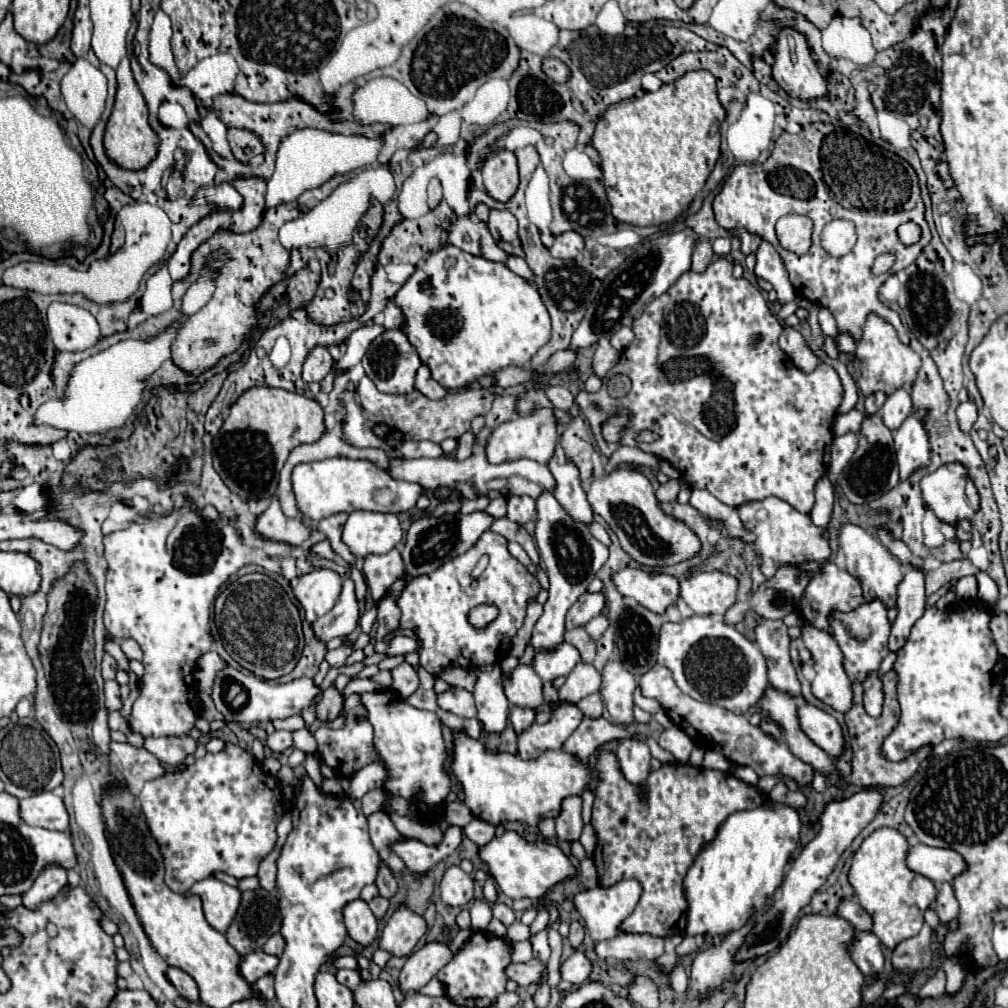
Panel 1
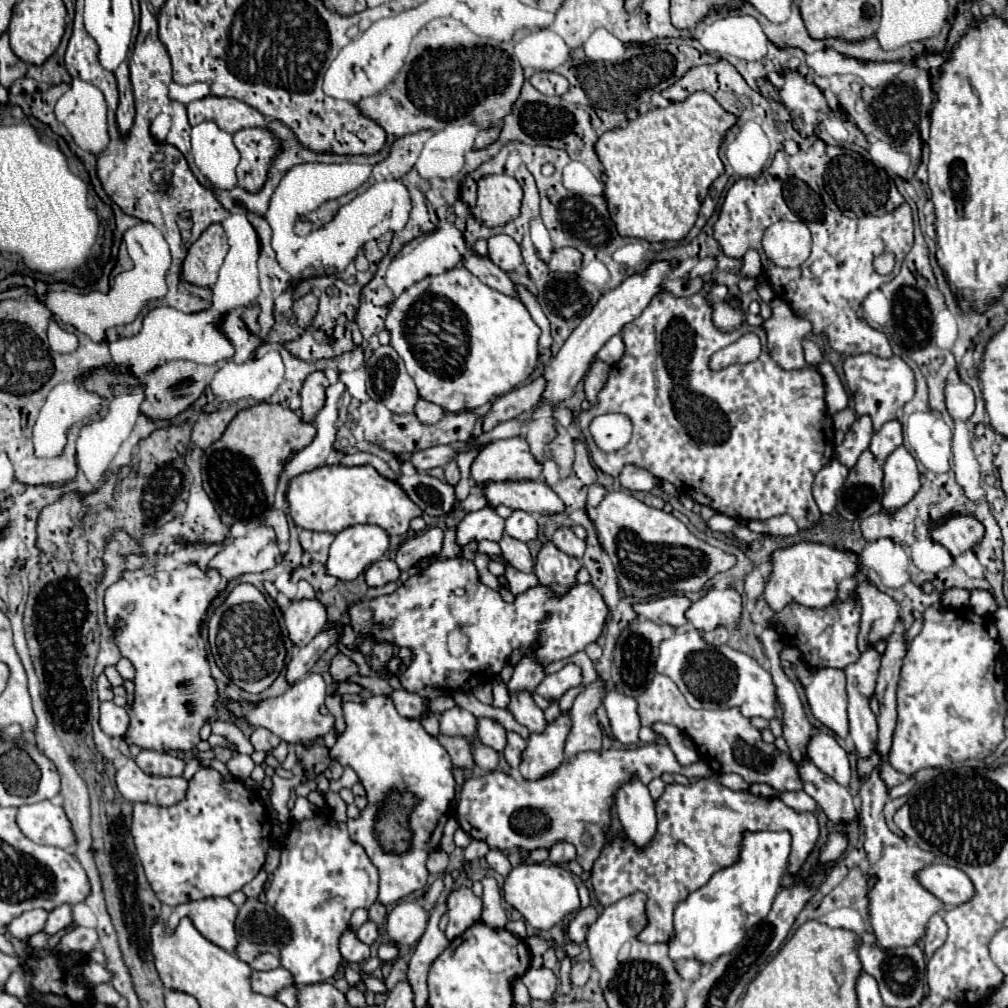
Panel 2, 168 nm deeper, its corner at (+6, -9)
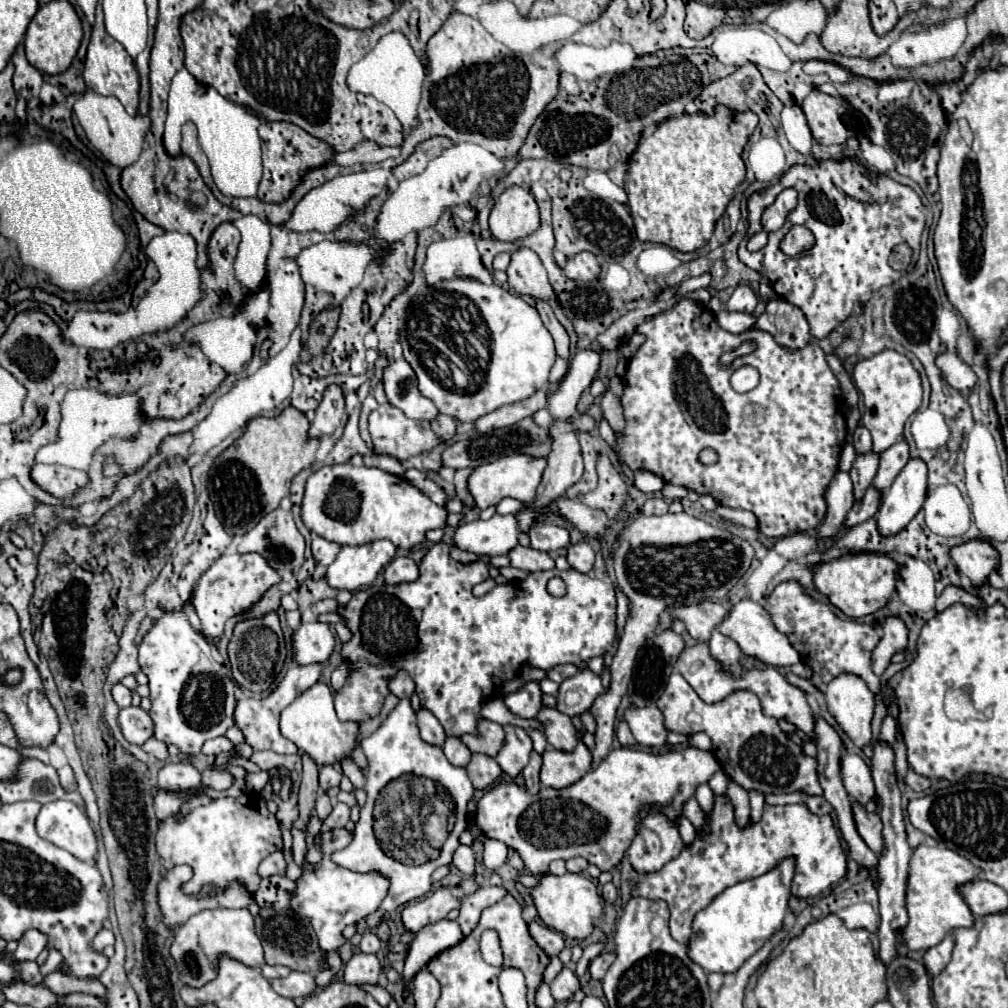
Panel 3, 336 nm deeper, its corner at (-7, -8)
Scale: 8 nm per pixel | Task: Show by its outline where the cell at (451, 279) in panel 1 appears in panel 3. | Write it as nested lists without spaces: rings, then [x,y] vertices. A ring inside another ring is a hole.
[[[454,277],[448,281],[440,281],[438,285],[430,287],[426,295],[416,297],[408,307],[408,317],[400,333],[400,341],[406,361],[416,371],[420,393],[428,397],[440,413],[460,421],[476,421],[478,417],[506,403],[528,399],[534,391],[546,387],[550,367],[556,359],[554,339],[544,327],[538,311],[528,301],[502,289],[496,283],[486,285],[472,277]],[[438,359],[444,359],[446,363],[456,363],[468,375],[470,387],[458,391],[452,379],[438,367]]]

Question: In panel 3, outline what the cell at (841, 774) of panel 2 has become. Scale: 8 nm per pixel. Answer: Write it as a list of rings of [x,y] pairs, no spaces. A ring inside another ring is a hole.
[[[848,751],[842,753],[840,773],[842,773],[842,783],[852,799],[866,805],[870,799],[876,797],[870,769],[856,753],[848,753]]]

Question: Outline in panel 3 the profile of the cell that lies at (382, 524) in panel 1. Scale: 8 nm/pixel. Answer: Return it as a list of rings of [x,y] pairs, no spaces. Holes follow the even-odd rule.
[[[388,539],[364,545],[344,545],[336,561],[328,567],[326,579],[336,589],[354,591],[370,585],[376,575],[394,559],[396,545]]]

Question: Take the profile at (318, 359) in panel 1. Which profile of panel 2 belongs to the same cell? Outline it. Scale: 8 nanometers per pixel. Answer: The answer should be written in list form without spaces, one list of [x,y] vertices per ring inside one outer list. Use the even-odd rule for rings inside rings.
[[[313,372],[311,376],[307,376],[303,388],[301,388],[301,420],[303,422],[313,422],[317,412],[323,408],[325,404],[325,390],[327,390],[329,382],[325,378],[323,372]]]

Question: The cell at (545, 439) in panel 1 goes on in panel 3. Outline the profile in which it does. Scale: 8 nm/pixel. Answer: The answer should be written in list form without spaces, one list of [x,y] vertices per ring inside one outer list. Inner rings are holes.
[[[520,453],[504,455],[492,463],[476,467],[468,479],[468,489],[480,509],[486,509],[490,505],[498,505],[498,501],[504,497],[514,497],[514,499],[528,505],[536,497],[536,487],[540,485],[544,467],[546,467],[544,457],[532,457],[532,455],[520,455]]]

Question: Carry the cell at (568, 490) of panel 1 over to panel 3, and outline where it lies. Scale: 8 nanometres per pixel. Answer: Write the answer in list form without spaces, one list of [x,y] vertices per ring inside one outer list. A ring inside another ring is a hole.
[[[578,541],[578,543],[570,545],[566,557],[568,557],[568,563],[572,565],[572,569],[576,569],[580,573],[588,573],[594,565],[594,549],[586,541]]]

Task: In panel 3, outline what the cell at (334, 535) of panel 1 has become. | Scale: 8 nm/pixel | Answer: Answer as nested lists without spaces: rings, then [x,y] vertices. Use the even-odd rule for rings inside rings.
[[[312,533],[312,555],[314,555],[314,559],[316,559],[318,563],[330,565],[330,563],[336,559],[336,555],[338,555],[340,549],[342,549],[342,547],[340,547],[338,543],[326,541],[324,537]]]

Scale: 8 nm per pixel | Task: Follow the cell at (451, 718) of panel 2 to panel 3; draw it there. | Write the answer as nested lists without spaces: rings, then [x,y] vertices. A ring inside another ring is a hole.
[[[480,719],[478,721],[478,733],[476,735],[462,735],[462,743],[472,753],[484,753],[484,755],[496,757],[502,743],[504,743],[502,725],[488,721],[488,719]]]

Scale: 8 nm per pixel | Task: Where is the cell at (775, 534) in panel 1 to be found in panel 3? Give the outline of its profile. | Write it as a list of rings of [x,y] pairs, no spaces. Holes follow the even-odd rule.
[[[868,551],[854,553],[848,559],[834,559],[820,563],[814,573],[816,589],[828,597],[828,601],[838,607],[848,617],[864,617],[884,607],[896,587],[896,563],[886,555],[876,555]]]

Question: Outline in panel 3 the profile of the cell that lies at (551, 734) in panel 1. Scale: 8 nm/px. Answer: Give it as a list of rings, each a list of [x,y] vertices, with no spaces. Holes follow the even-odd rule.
[[[578,731],[578,745],[574,751],[560,751],[560,749],[546,749],[542,755],[542,771],[540,781],[544,787],[562,789],[576,783],[584,777],[592,765],[590,749],[582,741],[582,733]]]

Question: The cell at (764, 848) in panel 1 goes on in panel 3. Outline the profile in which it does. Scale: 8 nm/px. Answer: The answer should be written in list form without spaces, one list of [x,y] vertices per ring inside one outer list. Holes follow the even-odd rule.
[[[784,857],[772,871],[756,879],[740,881],[716,895],[712,903],[698,911],[692,921],[688,957],[708,973],[734,973],[782,925],[788,909],[794,867],[796,857]]]

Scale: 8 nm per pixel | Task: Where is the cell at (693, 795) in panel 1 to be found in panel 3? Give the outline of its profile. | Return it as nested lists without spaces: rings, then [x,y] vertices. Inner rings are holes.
[[[714,795],[714,807],[710,815],[704,817],[704,827],[696,831],[696,839],[684,845],[680,855],[668,861],[660,871],[644,873],[632,887],[632,897],[664,899],[670,909],[670,935],[680,943],[688,943],[694,915],[718,893],[738,881],[770,871],[788,855],[796,857],[796,897],[816,897],[846,875],[846,855],[830,815],[812,815],[804,805],[764,805],[760,821],[740,827],[730,797]]]

